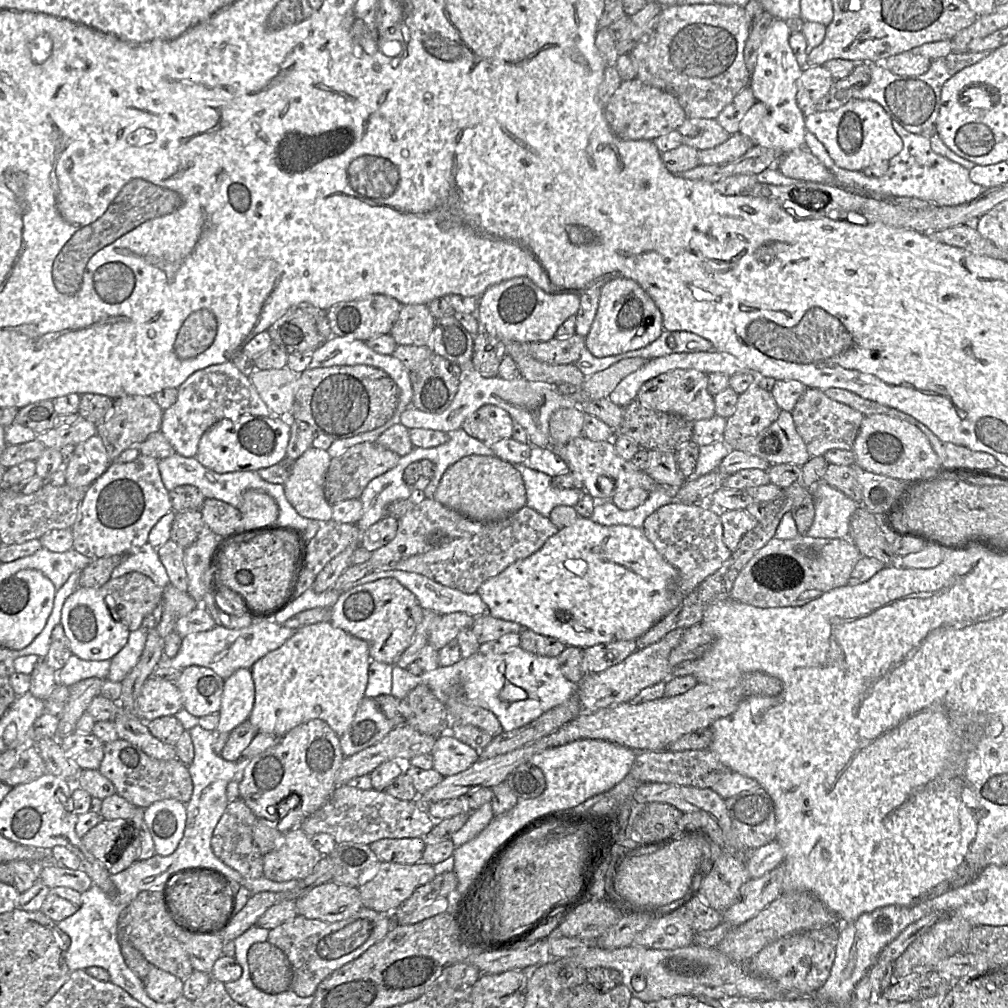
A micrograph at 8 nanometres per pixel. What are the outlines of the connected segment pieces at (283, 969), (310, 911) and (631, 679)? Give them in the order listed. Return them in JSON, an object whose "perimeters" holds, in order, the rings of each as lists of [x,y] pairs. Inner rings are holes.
{"perimeters":[[[[268,941],[254,943],[247,952],[250,980],[266,993],[279,994],[291,989],[292,969],[282,950]]],[[[333,881],[314,887],[295,901],[298,915],[325,922],[347,919],[364,907],[358,887]]],[[[678,628],[666,634],[658,642],[636,650],[621,663],[596,674],[587,674],[576,684],[582,712],[596,712],[601,708],[630,702],[641,690],[671,677],[669,664],[671,651],[679,644],[685,629]]]]}

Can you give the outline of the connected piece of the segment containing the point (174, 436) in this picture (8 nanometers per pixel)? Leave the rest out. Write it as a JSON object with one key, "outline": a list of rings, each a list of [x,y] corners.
{"outline":[[[233,362],[210,365],[191,374],[178,388],[177,400],[163,411],[160,431],[176,453],[195,457],[202,435],[216,422],[243,414],[271,416],[268,406],[259,396],[250,378],[242,374]]]}

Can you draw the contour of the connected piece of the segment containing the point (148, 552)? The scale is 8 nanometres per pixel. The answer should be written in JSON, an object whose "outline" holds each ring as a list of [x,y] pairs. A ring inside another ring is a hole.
{"outline":[[[146,547],[128,554],[125,560],[113,570],[111,579],[130,572],[139,572],[148,576],[160,588],[170,584],[166,569],[159,559],[157,549],[154,548]]]}

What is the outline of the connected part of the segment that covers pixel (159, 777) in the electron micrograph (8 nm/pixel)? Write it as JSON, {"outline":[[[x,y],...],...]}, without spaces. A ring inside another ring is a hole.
{"outline":[[[120,738],[104,744],[104,756],[98,771],[114,785],[119,796],[136,808],[145,809],[154,802],[166,799],[187,804],[193,792],[188,766],[179,759],[152,758],[136,745]]]}

